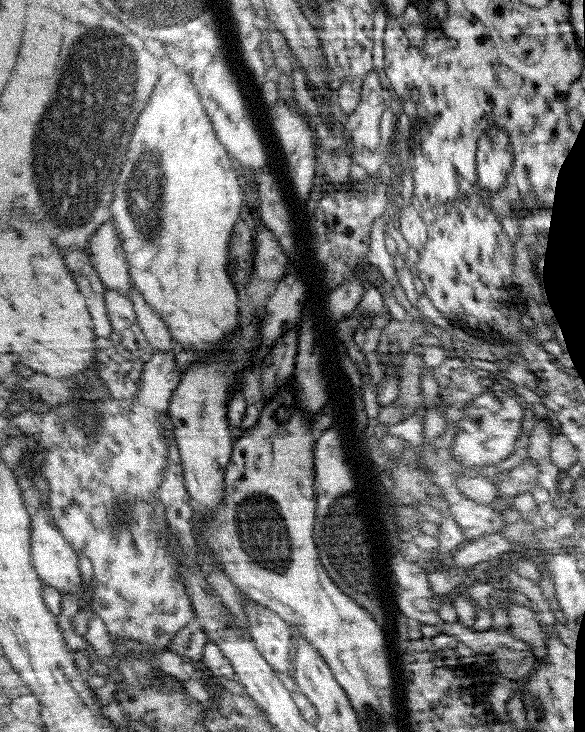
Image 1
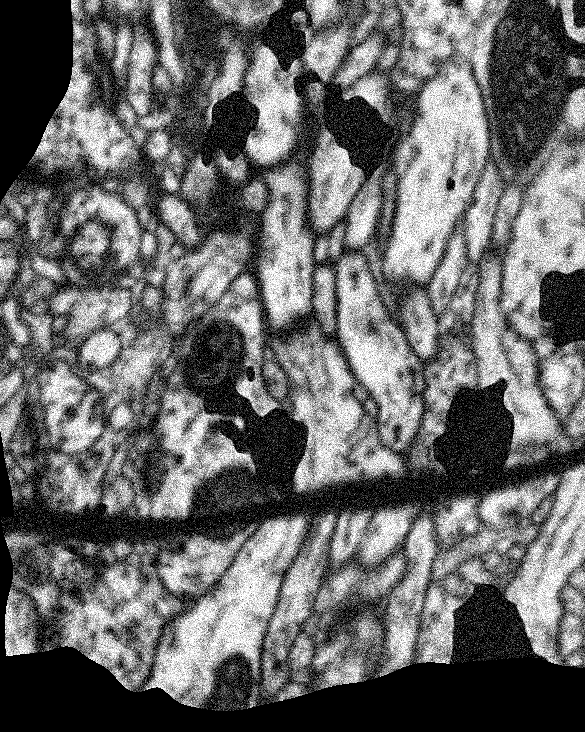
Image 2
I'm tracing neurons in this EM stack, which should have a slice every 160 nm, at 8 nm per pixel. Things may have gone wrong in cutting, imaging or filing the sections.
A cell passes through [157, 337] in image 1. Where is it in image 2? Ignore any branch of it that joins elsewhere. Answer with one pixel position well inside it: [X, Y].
[441, 287]

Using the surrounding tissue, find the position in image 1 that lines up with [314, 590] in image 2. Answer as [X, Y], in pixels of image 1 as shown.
[298, 663]

